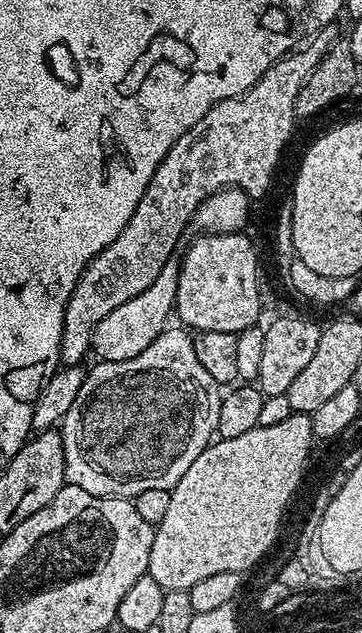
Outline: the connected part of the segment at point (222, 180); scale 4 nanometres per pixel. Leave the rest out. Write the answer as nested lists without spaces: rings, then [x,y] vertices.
[[[334,23],[324,24],[314,32],[300,35],[295,41],[295,47],[280,60],[275,60],[273,66],[265,70],[262,78],[253,86],[249,86],[249,90],[217,102],[205,114],[205,118],[197,122],[197,126],[193,126],[188,132],[181,134],[177,142],[173,142],[169,154],[165,154],[153,178],[149,178],[149,186],[145,186],[145,194],[141,194],[141,202],[137,202],[137,210],[133,210],[133,218],[129,218],[125,230],[121,230],[121,234],[117,234],[117,238],[113,238],[113,242],[109,242],[105,250],[97,253],[79,275],[77,286],[65,306],[63,337],[59,347],[59,355],[64,365],[78,365],[79,359],[92,351],[91,332],[101,318],[105,318],[121,303],[141,294],[157,278],[161,266],[176,253],[175,246],[179,242],[179,235],[185,228],[188,229],[192,216],[203,200],[223,188],[240,188],[251,198],[263,196],[270,190],[275,167],[279,164],[279,155],[282,154],[283,147],[286,146],[287,139],[290,138],[291,131],[297,123],[295,115],[297,94],[312,70],[321,62],[323,55],[331,49],[336,40],[340,39],[341,32],[335,27]]]

